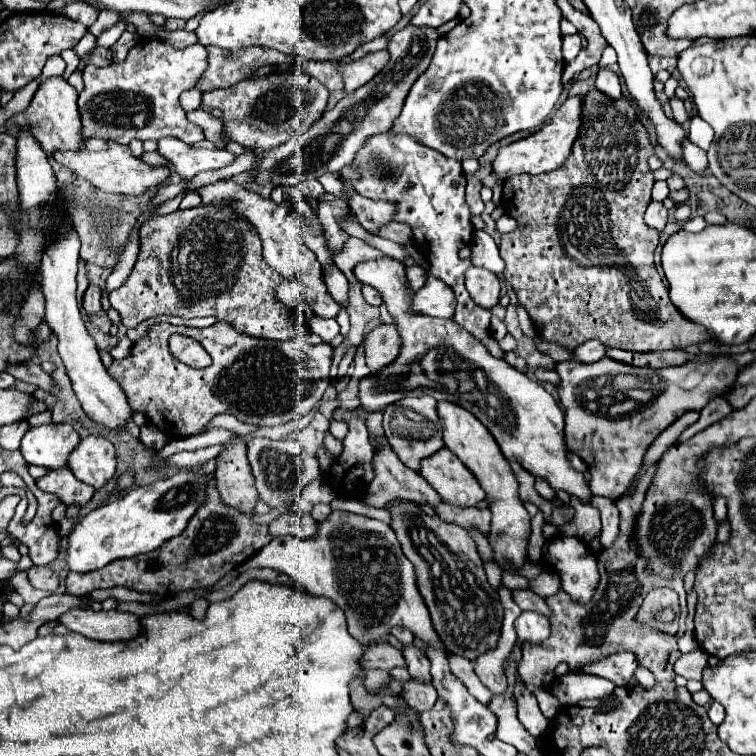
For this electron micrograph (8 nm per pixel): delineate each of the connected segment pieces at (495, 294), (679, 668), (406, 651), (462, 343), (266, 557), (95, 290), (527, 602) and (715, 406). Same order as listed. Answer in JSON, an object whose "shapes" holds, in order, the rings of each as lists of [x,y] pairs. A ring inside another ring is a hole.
{"shapes":[[[[471,266],[465,274],[465,288],[471,300],[485,310],[491,310],[499,304],[499,278],[485,268]]],[[[701,649],[682,654],[675,662],[674,670],[687,680],[699,680],[703,674],[703,668],[707,666],[707,658],[709,658],[709,654]]],[[[407,644],[401,648],[403,652],[403,658],[407,662],[407,670],[413,678],[417,680],[431,680],[431,674],[429,674],[429,658],[425,656],[423,650],[419,650],[415,644]]],[[[379,258],[379,260],[367,260],[367,262],[359,262],[355,268],[353,268],[353,274],[355,274],[355,278],[361,282],[361,284],[369,284],[369,286],[373,286],[375,290],[379,290],[381,292],[381,296],[383,296],[383,302],[387,304],[387,308],[389,308],[389,312],[395,316],[395,324],[397,324],[397,330],[399,334],[401,334],[401,342],[403,342],[403,346],[401,346],[401,354],[399,354],[399,358],[391,364],[391,366],[387,366],[381,374],[377,374],[377,376],[369,376],[369,378],[363,378],[361,380],[361,384],[359,384],[359,400],[361,400],[361,406],[363,406],[363,410],[365,412],[371,412],[371,410],[383,410],[387,404],[391,404],[391,402],[395,402],[395,400],[401,400],[401,398],[405,398],[405,396],[423,396],[423,394],[431,394],[435,400],[449,400],[449,402],[455,402],[455,404],[459,404],[459,406],[463,406],[463,408],[467,408],[469,412],[473,412],[487,428],[489,428],[489,432],[493,434],[493,438],[497,440],[497,444],[499,444],[499,448],[501,448],[501,452],[503,452],[503,456],[507,458],[507,460],[515,460],[515,462],[519,462],[529,474],[535,474],[535,476],[539,476],[539,478],[543,478],[543,480],[547,480],[549,482],[549,486],[553,488],[553,490],[563,490],[563,492],[567,492],[569,496],[575,496],[575,498],[579,498],[583,504],[589,504],[591,502],[591,498],[593,498],[593,494],[591,494],[591,488],[589,488],[589,482],[585,480],[585,476],[581,474],[581,472],[575,472],[573,470],[573,466],[569,464],[569,460],[567,460],[567,446],[565,446],[565,422],[563,422],[563,410],[559,408],[559,404],[555,402],[555,398],[541,386],[541,384],[537,384],[537,382],[533,382],[529,376],[525,376],[525,374],[521,374],[517,368],[513,368],[513,366],[509,366],[505,360],[499,360],[499,358],[495,358],[495,356],[491,356],[489,354],[489,350],[477,340],[477,338],[473,338],[471,334],[467,334],[467,330],[463,330],[459,324],[455,324],[453,320],[441,320],[441,318],[431,318],[431,316],[417,316],[417,314],[409,314],[409,306],[411,306],[411,298],[413,298],[413,290],[409,288],[409,284],[407,284],[407,278],[405,278],[405,266],[401,264],[401,262],[397,262],[397,260],[393,260],[393,258]],[[443,346],[443,358],[451,358],[451,362],[447,362],[445,360],[445,366],[441,368],[441,372],[435,372],[435,378],[433,378],[433,382],[431,380],[423,380],[423,384],[415,384],[415,386],[409,386],[407,382],[409,382],[409,376],[413,374],[413,364],[419,364],[423,358],[425,358],[425,354],[429,352],[429,350],[439,350]]],[[[331,512],[331,516],[319,524],[319,536],[315,536],[311,540],[299,540],[299,538],[291,538],[291,536],[273,538],[267,546],[263,546],[255,556],[251,556],[237,570],[245,572],[249,568],[273,568],[273,570],[285,572],[291,578],[295,578],[297,582],[301,582],[305,592],[309,592],[311,596],[331,598],[345,612],[349,634],[365,646],[385,640],[385,636],[391,632],[393,626],[405,626],[405,628],[413,630],[413,634],[419,636],[421,640],[425,640],[433,646],[441,646],[441,640],[433,630],[429,610],[417,590],[413,566],[401,552],[395,532],[385,522],[371,520],[367,516],[359,516],[359,514],[351,514],[351,512]]],[[[89,284],[89,288],[85,290],[85,296],[83,296],[83,308],[87,310],[87,314],[93,314],[93,312],[101,310],[99,300],[101,300],[101,288]]],[[[525,588],[525,590],[513,590],[513,600],[521,610],[535,610],[541,612],[545,616],[549,616],[549,606],[545,604],[545,600],[541,596],[537,596],[533,590]]],[[[719,396],[719,398],[713,398],[713,402],[707,404],[707,406],[701,410],[701,418],[699,418],[699,422],[695,422],[693,426],[689,426],[689,428],[679,436],[677,442],[683,442],[683,440],[693,438],[697,432],[705,430],[707,426],[711,426],[713,422],[725,418],[725,416],[731,414],[731,412],[733,412],[733,408],[729,408],[729,402],[727,402],[725,398],[721,398],[721,396]]]]}

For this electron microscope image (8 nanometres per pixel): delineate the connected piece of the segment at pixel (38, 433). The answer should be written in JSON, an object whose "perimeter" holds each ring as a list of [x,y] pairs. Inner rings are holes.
{"perimeter":[[[47,424],[31,428],[21,440],[21,454],[27,464],[59,470],[67,466],[67,458],[81,436],[69,424]]]}

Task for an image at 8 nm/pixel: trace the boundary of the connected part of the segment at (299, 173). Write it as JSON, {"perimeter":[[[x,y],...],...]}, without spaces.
{"perimeter":[[[407,24],[403,30],[395,32],[389,40],[389,54],[391,54],[391,60],[389,64],[383,68],[383,72],[379,72],[371,82],[367,82],[365,86],[361,86],[359,90],[347,94],[343,100],[339,100],[339,104],[333,108],[333,110],[327,110],[323,118],[319,118],[307,132],[303,134],[297,134],[293,136],[289,142],[269,150],[265,156],[263,156],[263,164],[253,170],[255,176],[257,176],[257,182],[259,184],[267,184],[267,182],[273,182],[275,186],[297,186],[301,184],[303,180],[309,180],[309,178],[319,178],[323,176],[325,172],[339,172],[345,164],[349,164],[355,156],[355,152],[363,146],[363,142],[373,136],[373,134],[379,134],[383,130],[389,130],[389,126],[395,122],[395,118],[401,114],[401,108],[403,108],[403,102],[411,90],[411,86],[415,84],[415,80],[427,70],[427,66],[431,64],[431,58],[435,54],[435,46],[437,46],[437,40],[439,40],[439,32],[437,28],[429,28],[429,26],[411,26]]]}

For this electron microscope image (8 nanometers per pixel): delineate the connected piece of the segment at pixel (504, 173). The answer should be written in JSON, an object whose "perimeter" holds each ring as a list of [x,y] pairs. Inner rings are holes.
{"perimeter":[[[567,98],[553,114],[551,124],[545,124],[541,130],[533,132],[531,136],[517,140],[509,146],[501,146],[497,158],[493,160],[493,174],[497,174],[499,180],[507,180],[515,174],[543,174],[561,168],[565,158],[571,152],[571,146],[577,138],[581,126],[581,98]]]}

